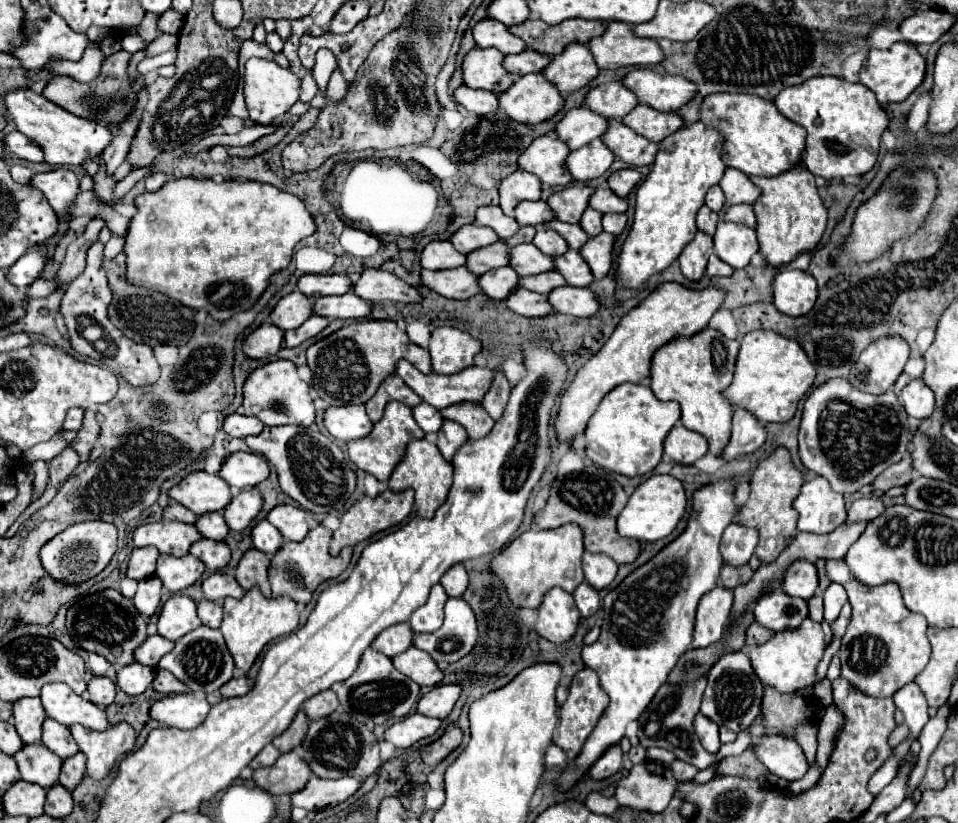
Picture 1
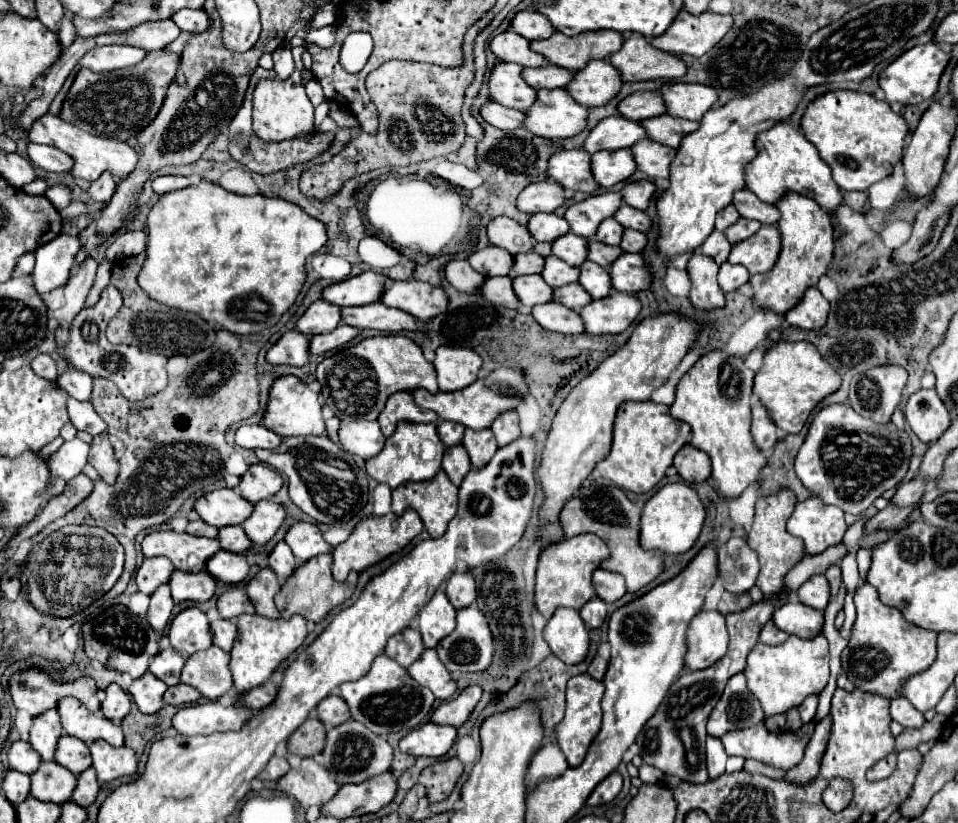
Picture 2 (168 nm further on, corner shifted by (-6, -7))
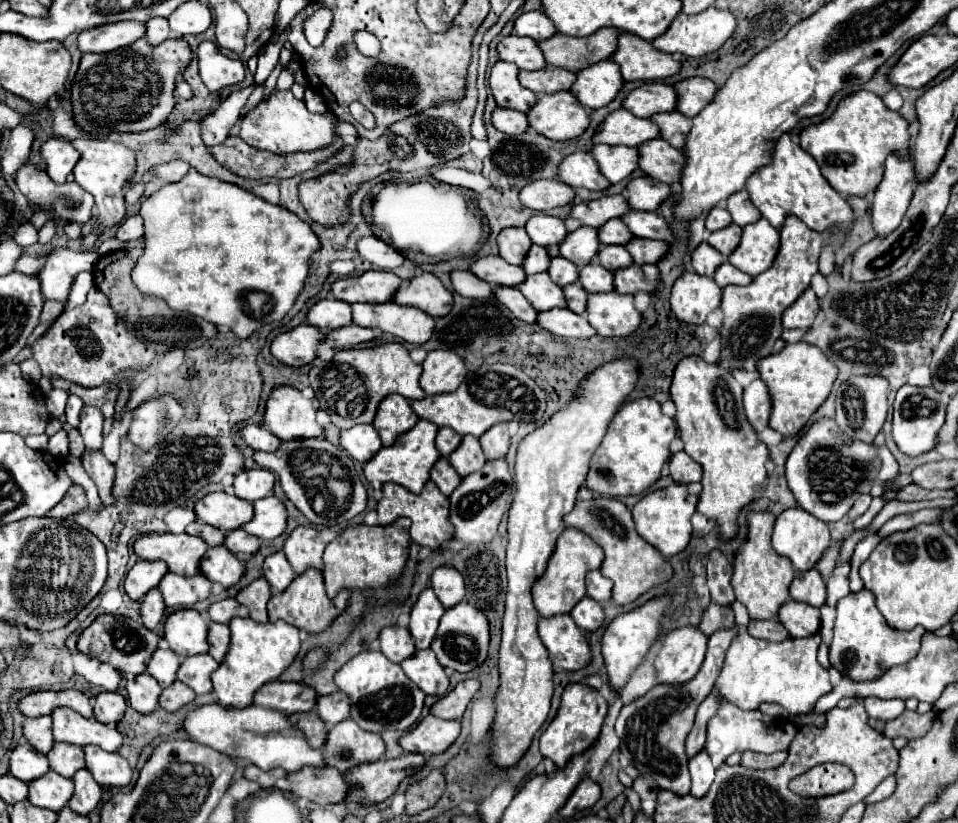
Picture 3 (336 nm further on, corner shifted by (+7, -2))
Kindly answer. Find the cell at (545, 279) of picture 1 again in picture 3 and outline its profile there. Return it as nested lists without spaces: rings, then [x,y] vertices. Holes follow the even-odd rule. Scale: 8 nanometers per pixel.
[[[574,282],[570,286],[564,286],[562,292],[564,292],[564,298],[566,298],[566,306],[570,310],[574,310],[576,314],[582,314],[586,310],[586,296],[588,296],[588,292],[582,286],[578,286],[578,282]]]

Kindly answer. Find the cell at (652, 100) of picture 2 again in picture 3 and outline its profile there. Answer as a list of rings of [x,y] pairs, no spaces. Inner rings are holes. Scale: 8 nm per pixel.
[[[646,82],[640,88],[632,90],[624,98],[622,108],[632,112],[638,118],[650,118],[658,112],[670,112],[676,108],[676,92],[672,86],[660,82]]]

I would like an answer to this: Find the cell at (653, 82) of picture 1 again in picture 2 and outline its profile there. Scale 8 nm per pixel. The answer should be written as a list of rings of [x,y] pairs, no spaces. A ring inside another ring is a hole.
[[[669,83],[659,89],[665,99],[667,113],[689,121],[701,121],[717,103],[717,91],[701,83]]]

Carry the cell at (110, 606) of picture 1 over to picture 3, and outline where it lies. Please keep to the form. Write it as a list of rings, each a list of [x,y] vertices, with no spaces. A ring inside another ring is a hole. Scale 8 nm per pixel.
[[[100,614],[94,618],[94,622],[88,628],[82,630],[76,646],[82,654],[96,658],[100,662],[108,662],[118,672],[122,672],[126,676],[136,676],[146,670],[146,662],[150,660],[150,656],[158,648],[158,640],[160,640],[160,636],[156,632],[148,630],[146,626],[142,626],[140,622],[136,622],[132,618]]]

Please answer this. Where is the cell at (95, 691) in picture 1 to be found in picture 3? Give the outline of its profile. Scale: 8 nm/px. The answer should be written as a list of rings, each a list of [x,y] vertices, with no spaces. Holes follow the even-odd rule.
[[[100,692],[94,704],[94,718],[104,724],[116,724],[126,712],[126,700],[118,692]]]

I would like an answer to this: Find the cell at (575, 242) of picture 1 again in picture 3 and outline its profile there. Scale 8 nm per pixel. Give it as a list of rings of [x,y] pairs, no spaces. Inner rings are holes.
[[[600,246],[596,260],[608,270],[618,270],[632,264],[632,258],[624,246]]]

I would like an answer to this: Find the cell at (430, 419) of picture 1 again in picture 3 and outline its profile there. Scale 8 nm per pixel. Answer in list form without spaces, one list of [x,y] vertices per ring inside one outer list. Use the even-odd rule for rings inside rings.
[[[438,430],[438,434],[436,434],[436,446],[442,456],[448,456],[460,444],[460,440],[462,440],[462,436],[454,434],[454,430]]]

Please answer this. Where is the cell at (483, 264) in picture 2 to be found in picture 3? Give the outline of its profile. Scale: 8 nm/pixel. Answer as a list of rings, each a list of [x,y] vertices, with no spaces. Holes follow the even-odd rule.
[[[482,256],[474,260],[470,264],[470,272],[492,286],[518,286],[526,278],[520,266],[512,266],[500,256]]]

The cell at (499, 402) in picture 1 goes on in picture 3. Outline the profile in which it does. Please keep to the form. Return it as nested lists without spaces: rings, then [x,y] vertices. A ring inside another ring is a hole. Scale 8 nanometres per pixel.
[[[498,422],[490,430],[486,430],[486,434],[482,434],[482,438],[480,438],[480,444],[482,444],[482,450],[488,460],[506,456],[508,444],[510,444],[506,422]]]

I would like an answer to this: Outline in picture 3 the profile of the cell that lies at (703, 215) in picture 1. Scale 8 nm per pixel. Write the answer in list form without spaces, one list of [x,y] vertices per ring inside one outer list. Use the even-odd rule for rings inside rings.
[[[702,242],[700,246],[696,246],[692,250],[692,266],[694,266],[694,272],[698,272],[698,274],[712,276],[714,270],[722,262],[726,262],[726,256],[724,254],[718,254],[718,250],[710,248],[708,242]]]

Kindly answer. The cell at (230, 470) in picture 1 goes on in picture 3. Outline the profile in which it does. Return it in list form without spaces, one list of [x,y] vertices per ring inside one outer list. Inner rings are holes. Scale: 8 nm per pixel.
[[[266,468],[242,470],[234,478],[234,494],[242,500],[248,500],[248,502],[270,496],[272,486],[274,486],[274,474]]]

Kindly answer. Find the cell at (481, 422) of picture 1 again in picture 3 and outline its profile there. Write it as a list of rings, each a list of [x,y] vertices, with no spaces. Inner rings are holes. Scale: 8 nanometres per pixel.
[[[468,434],[466,438],[462,438],[462,446],[458,446],[458,450],[454,450],[454,454],[448,456],[448,460],[456,468],[456,472],[464,478],[466,474],[480,470],[486,462],[486,456],[482,454],[478,438],[470,438]]]

